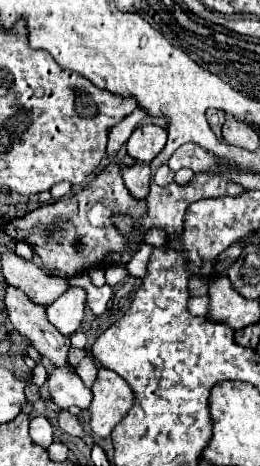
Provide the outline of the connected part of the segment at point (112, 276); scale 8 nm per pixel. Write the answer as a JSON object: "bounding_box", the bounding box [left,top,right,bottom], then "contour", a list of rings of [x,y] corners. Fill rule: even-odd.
{"bounding_box":[106,265,128,287],"contour":[[[116,265],[116,267],[108,267],[106,269],[106,283],[110,287],[116,287],[118,283],[122,283],[128,277],[128,271],[124,269],[124,265]]]}

